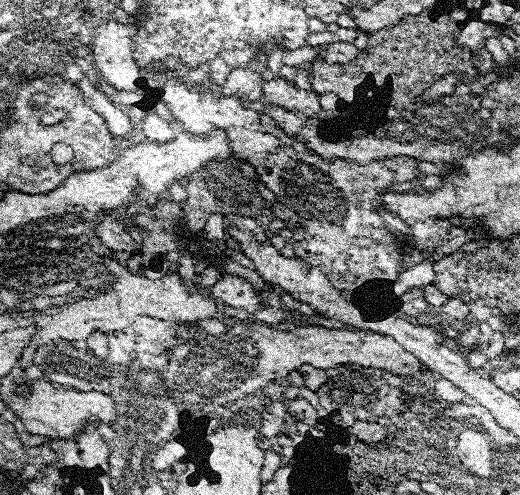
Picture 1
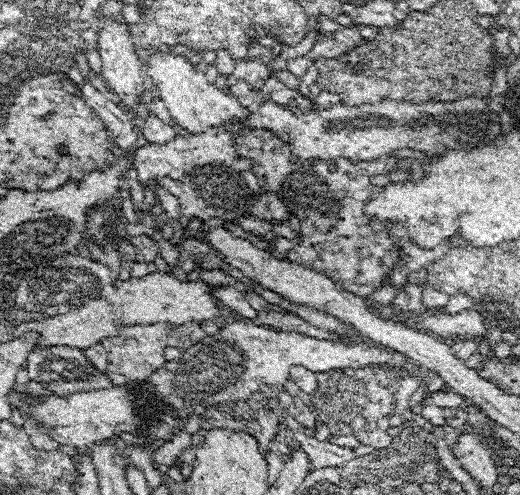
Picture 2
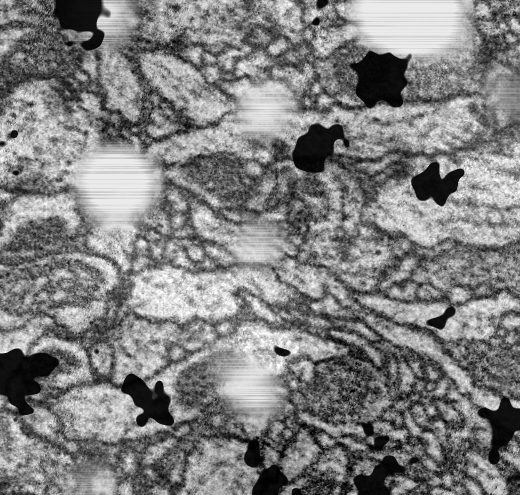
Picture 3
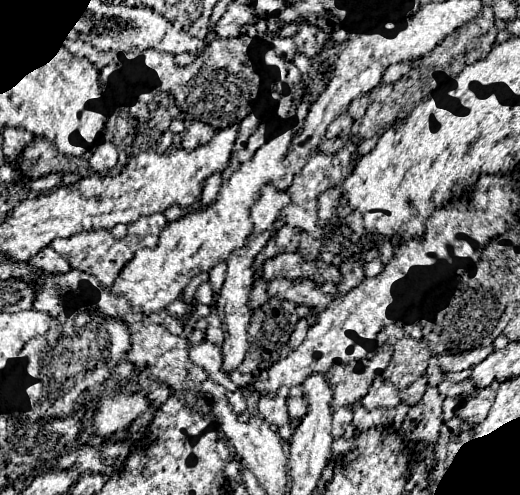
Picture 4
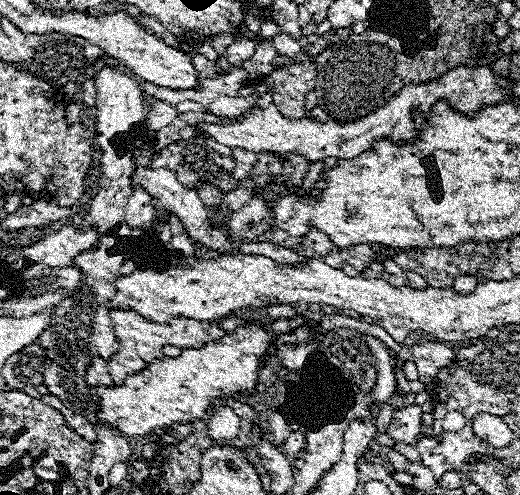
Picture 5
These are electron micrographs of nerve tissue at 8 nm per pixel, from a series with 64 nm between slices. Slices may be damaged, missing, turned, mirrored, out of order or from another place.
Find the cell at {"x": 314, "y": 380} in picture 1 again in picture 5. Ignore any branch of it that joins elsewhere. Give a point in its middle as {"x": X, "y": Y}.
{"x": 295, "y": 357}

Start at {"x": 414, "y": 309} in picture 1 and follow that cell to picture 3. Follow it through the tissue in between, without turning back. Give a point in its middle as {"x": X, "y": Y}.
{"x": 408, "y": 292}

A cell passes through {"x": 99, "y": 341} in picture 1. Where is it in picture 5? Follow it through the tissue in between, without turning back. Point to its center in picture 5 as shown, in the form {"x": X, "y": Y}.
{"x": 99, "y": 376}

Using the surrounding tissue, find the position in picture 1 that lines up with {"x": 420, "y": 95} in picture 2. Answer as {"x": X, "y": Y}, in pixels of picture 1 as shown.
{"x": 412, "y": 97}

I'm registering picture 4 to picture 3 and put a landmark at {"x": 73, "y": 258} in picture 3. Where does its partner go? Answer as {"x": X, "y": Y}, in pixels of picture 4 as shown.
{"x": 114, "y": 360}

